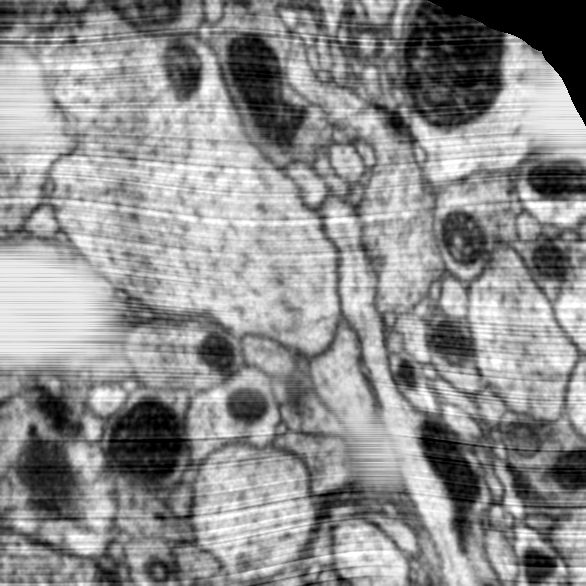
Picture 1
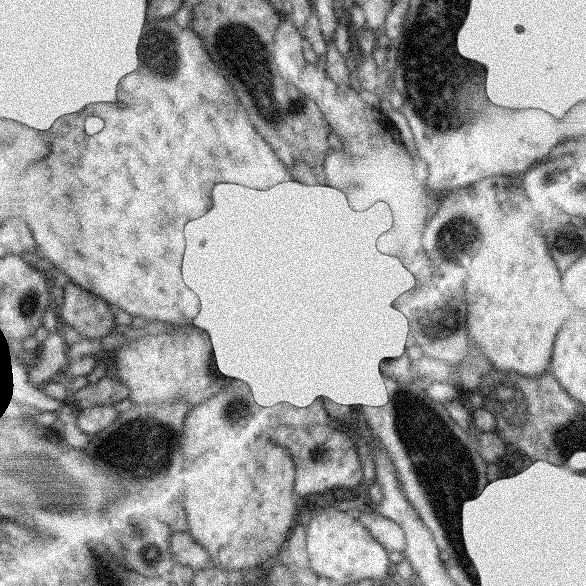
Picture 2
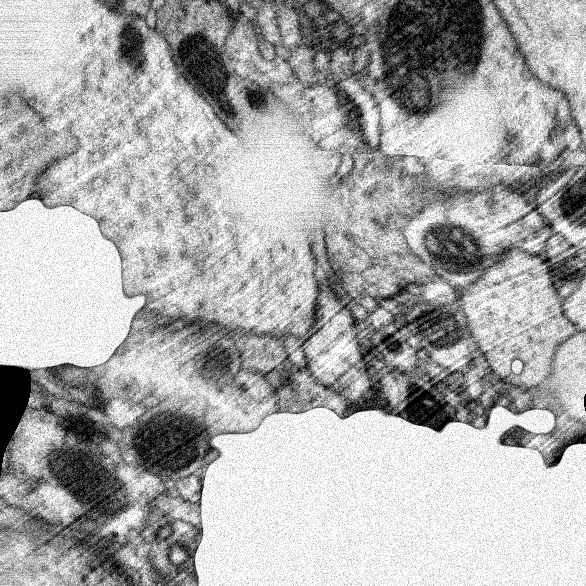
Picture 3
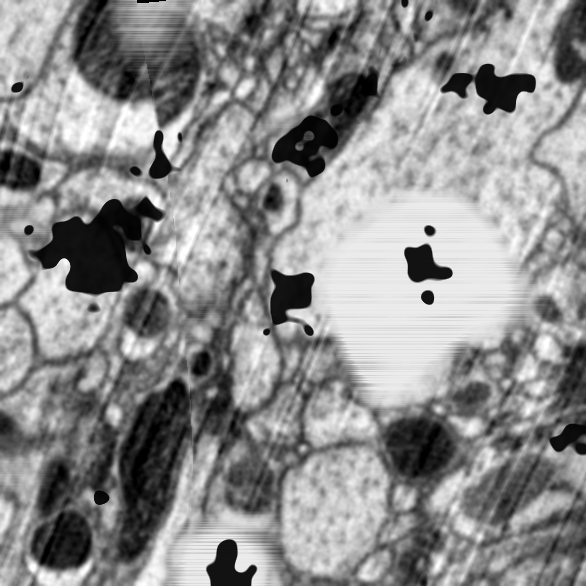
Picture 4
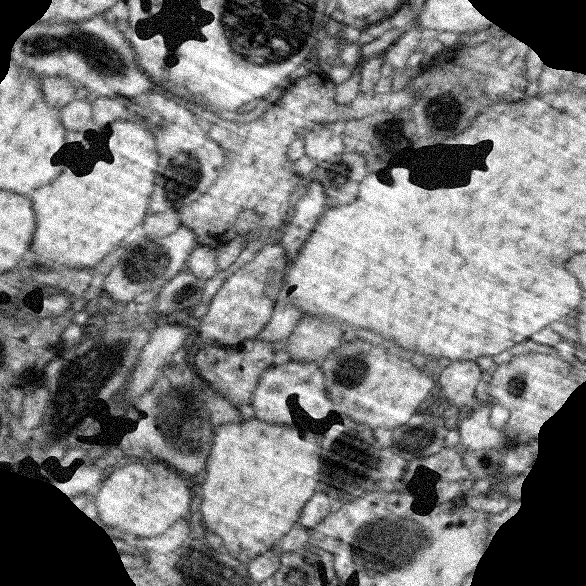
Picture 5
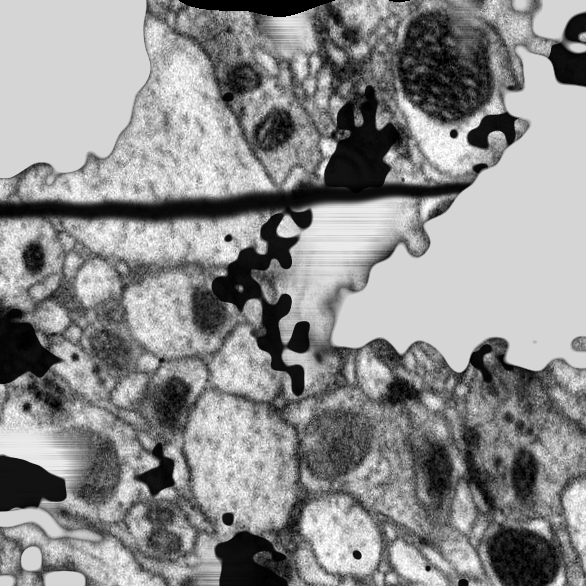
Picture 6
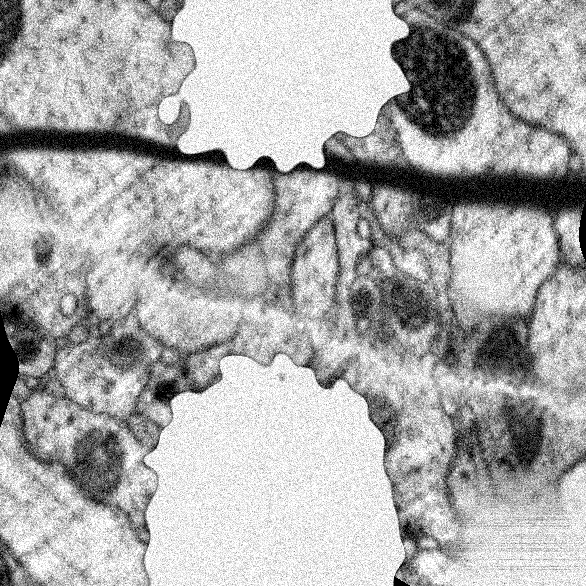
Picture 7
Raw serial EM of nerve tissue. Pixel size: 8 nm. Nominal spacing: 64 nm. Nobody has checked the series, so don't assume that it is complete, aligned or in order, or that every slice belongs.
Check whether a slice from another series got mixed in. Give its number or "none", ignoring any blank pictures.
none

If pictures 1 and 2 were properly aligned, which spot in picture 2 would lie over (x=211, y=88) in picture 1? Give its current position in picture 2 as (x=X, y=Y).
(x=201, y=74)

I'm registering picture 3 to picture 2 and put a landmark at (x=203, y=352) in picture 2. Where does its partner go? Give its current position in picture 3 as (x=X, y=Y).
(x=197, y=360)

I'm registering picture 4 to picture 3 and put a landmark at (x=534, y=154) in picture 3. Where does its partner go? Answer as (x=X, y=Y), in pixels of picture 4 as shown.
(x=33, y=142)

